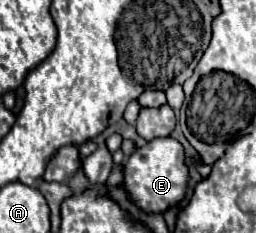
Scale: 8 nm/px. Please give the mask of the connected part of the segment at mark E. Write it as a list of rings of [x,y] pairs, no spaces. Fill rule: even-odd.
[[[172,136],[154,138],[146,146],[136,148],[132,156],[124,162],[124,180],[122,186],[128,192],[128,198],[144,214],[164,214],[168,208],[176,208],[188,192],[190,170],[184,156],[184,146]]]

